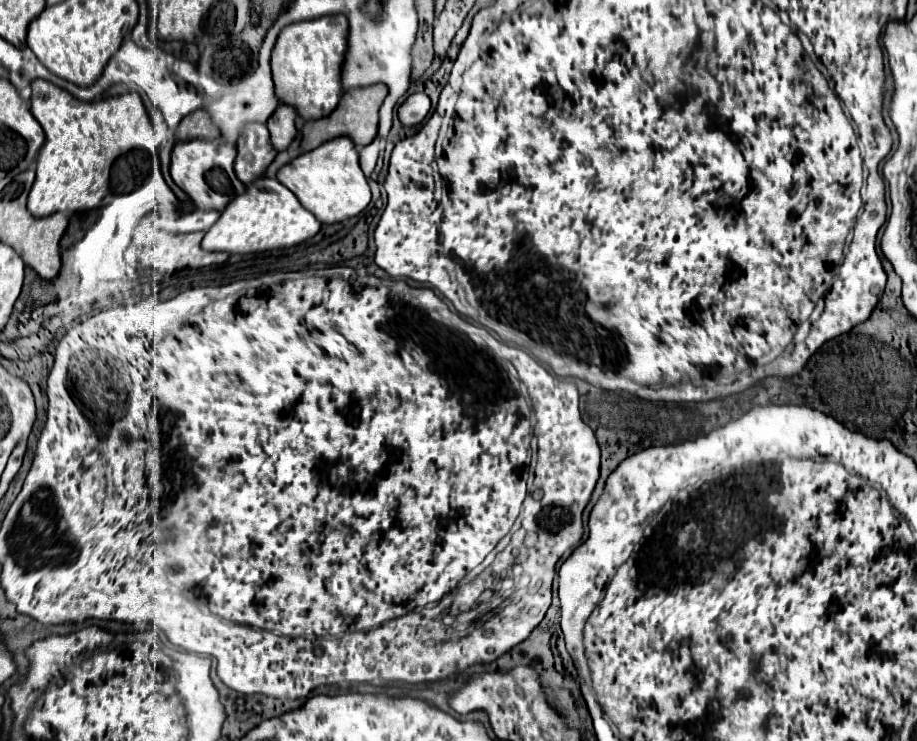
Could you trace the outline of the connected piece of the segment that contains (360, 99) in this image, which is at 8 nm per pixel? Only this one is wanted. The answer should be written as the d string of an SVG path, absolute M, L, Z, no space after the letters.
M373 84L367 88L353 88L353 90L345 90L341 96L339 106L327 116L327 118L319 118L319 120L309 120L303 126L303 140L301 140L301 150L309 152L317 146L321 146L323 142L337 138L337 136L349 136L357 148L363 148L367 144L373 142L373 138L377 136L377 126L379 126L379 108L385 100L385 96L389 94L385 84Z

